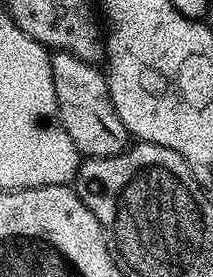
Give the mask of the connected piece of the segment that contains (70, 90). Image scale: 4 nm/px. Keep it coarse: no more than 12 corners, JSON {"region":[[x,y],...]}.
{"region":[[51,56],[57,114],[82,157],[131,137],[98,65]]}

